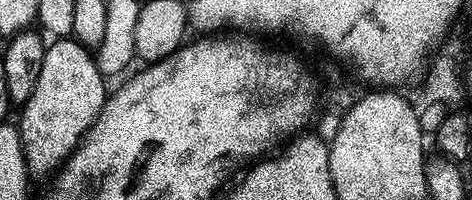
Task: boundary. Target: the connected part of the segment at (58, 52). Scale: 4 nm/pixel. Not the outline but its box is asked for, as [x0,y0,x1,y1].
[19,37,105,176]

